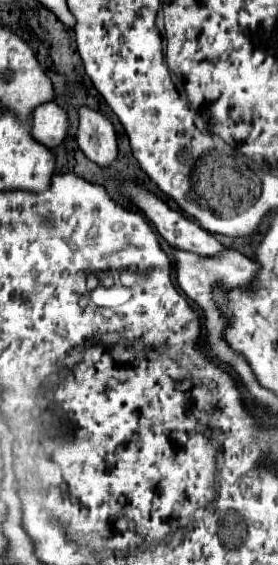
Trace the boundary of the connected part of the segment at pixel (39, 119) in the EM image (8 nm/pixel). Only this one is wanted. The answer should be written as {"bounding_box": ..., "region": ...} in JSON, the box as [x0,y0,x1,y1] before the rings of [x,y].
{"bounding_box":[33,102,69,148],"region":[[[47,102],[33,112],[33,136],[47,148],[59,146],[69,132],[69,114],[55,102]]]}

